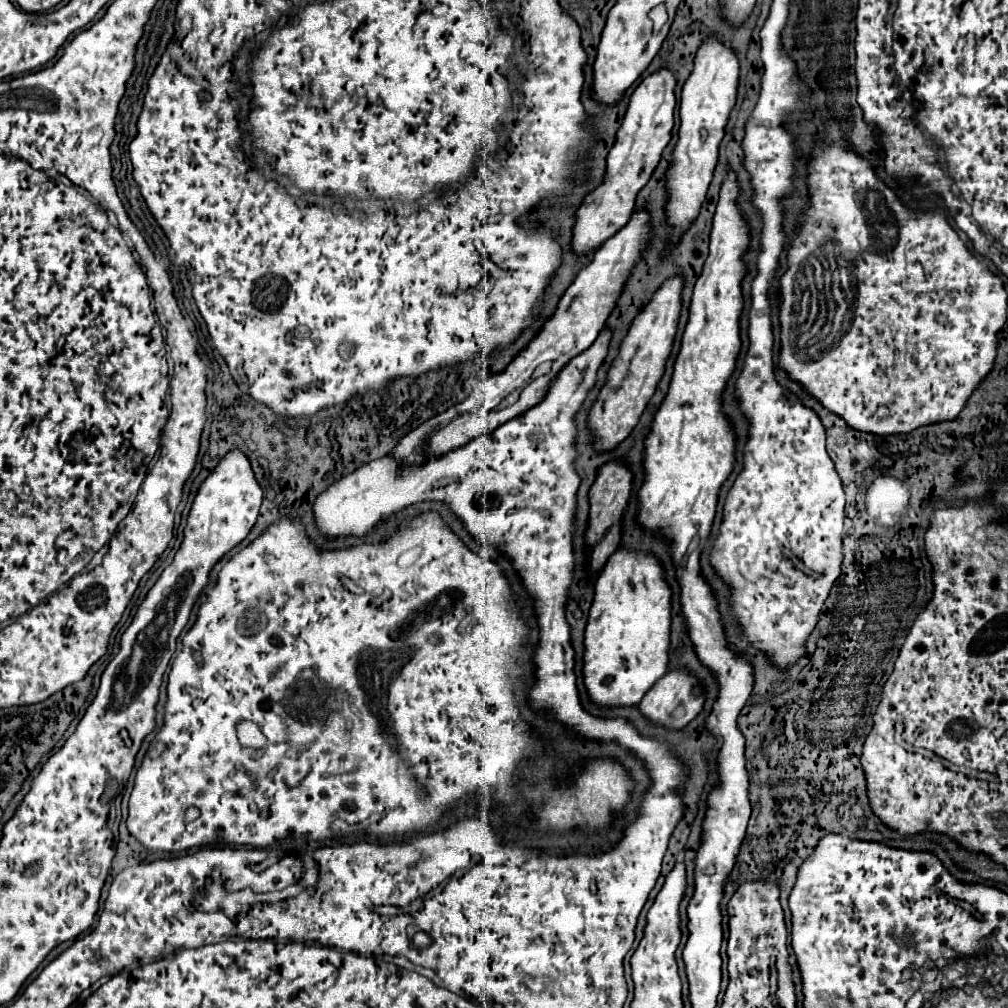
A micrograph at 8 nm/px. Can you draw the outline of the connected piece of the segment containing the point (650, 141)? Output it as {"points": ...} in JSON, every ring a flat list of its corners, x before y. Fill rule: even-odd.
{"points":[[661,67,649,77,645,77,631,95,625,119,621,123,621,129,617,131,617,141,607,157,605,181,583,201,577,211,577,223,573,227,573,249,579,255,587,255,599,249,613,233,617,233,629,221,635,209,637,191,649,181,653,169,661,159,661,151,671,139,675,85,675,73,669,67]]}

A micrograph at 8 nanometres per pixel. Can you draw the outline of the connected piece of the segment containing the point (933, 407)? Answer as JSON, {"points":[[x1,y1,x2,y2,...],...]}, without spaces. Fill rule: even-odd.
{"points":[[819,143,813,149,813,159,809,165,809,193,811,207,807,209,801,233,791,243,789,249,789,269,781,277,781,359,779,365,789,371,791,379,799,381,813,397,817,397,823,407,831,413,837,413,847,421,849,427,859,431,869,431,877,435,893,435,893,433,909,433,921,425,939,423,945,419,955,419,969,399,971,391,979,385,979,381,991,371,995,361,997,347,997,331,1005,325,1007,319,1007,291,1003,289,1003,281,995,277,983,263,973,257,965,243,957,237,957,233,947,223,941,211,933,213,915,213,905,209,893,191,877,179,873,167,863,161,855,151,845,149,841,145,823,145],[841,265,847,265,847,277,841,275]]}

